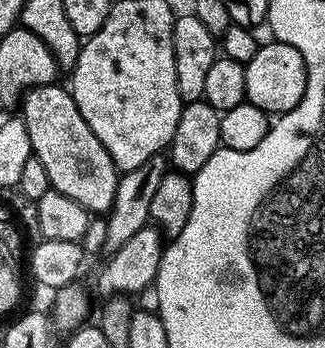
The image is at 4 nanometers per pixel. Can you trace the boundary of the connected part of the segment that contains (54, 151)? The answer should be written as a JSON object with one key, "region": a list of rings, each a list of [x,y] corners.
{"region":[[[61,84],[31,87],[21,98],[22,112],[30,136],[33,156],[42,162],[51,188],[76,201],[91,214],[105,214],[113,205],[119,172],[105,146],[81,115],[71,92]]]}

